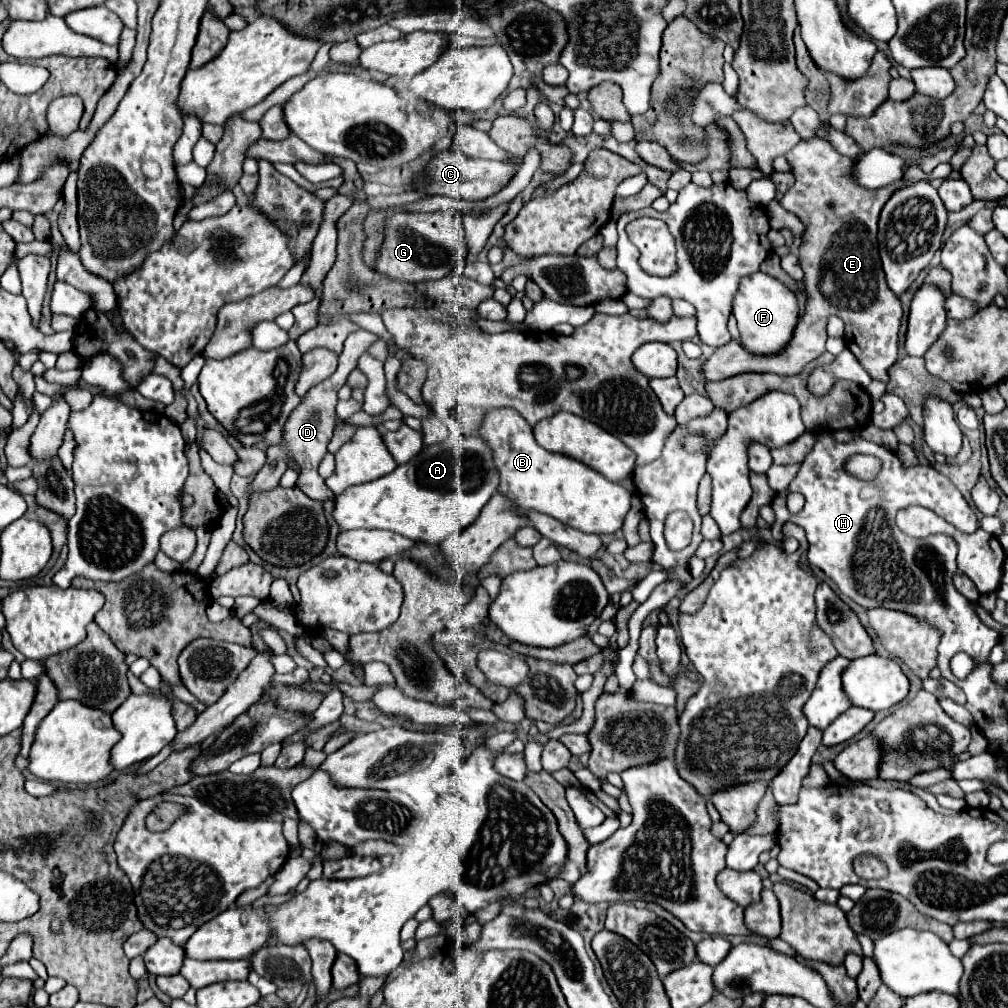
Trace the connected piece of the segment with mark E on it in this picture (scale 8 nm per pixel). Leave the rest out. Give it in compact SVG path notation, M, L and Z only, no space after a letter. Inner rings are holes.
M811 138L811 140L801 140L795 148L789 150L789 154L785 156L791 172L795 176L795 186L783 196L781 206L793 214L797 214L803 224L807 226L807 232L803 236L803 244L799 248L799 264L805 272L805 292L807 292L807 308L805 308L805 316L801 316L797 330L793 334L793 340L789 342L789 346L775 356L751 356L749 352L745 352L741 348L741 344L737 340L729 342L723 348L717 348L703 364L701 364L701 374L707 382L715 382L715 380L725 380L729 376L735 374L743 374L743 372L773 372L773 374L781 374L781 376L797 376L801 374L801 370L815 358L819 358L825 352L825 326L827 326L827 318L831 314L837 314L839 318L845 320L845 344L847 348L857 356L859 364L869 372L869 376L873 380L881 380L887 382L887 370L889 366L897 360L897 346L899 346L899 328L901 328L901 318L903 318L903 308L901 308L901 300L889 290L887 282L885 282L885 274L881 268L881 260L879 260L879 250L877 250L877 220L879 220L879 212L885 206L885 202L891 198L891 194L899 188L905 186L905 178L891 182L885 188L877 188L877 190L867 190L863 186L859 186L853 178L853 168L855 168L855 160L849 156L839 154L827 140L821 138Z

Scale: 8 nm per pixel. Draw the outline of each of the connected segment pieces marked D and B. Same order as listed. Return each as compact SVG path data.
M355 330L353 334L347 336L345 340L345 348L339 356L339 366L335 370L335 374L313 386L299 402L299 406L291 412L289 420L285 422L285 428L283 428L283 442L277 444L277 446L271 446L267 450L267 462L265 466L257 472L257 476L253 476L253 480L249 482L247 486L247 492L253 494L253 492L269 492L273 488L279 486L279 480L283 476L283 472L289 468L289 462L293 460L299 468L301 468L301 478L297 482L297 486L311 498L315 500L331 500L333 498L333 492L329 492L329 488L325 488L325 480L319 476L317 468L319 468L319 462L323 460L325 452L327 452L327 444L331 442L331 436L333 436L333 430L335 430L335 406L337 406L337 390L345 384L349 372L357 366L357 360L363 352L367 352L367 348L377 342L379 336L377 334L371 334L367 330Z
M489 410L479 436L483 436L495 452L495 466L501 476L497 492L515 500L519 508L545 512L563 524L599 536L615 534L623 526L623 518L631 508L631 492L569 456L543 450L535 442L529 424L515 410Z

